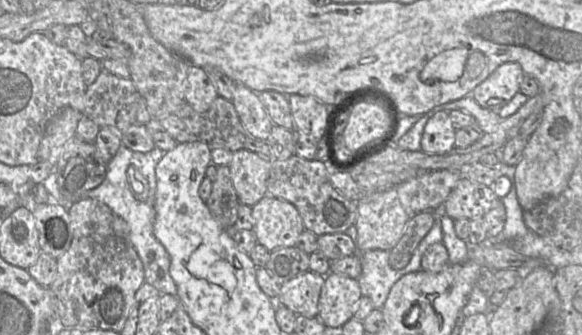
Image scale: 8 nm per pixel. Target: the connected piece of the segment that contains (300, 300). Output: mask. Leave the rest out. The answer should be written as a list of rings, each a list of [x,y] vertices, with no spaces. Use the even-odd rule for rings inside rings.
[[[311,270],[282,283],[278,303],[288,307],[298,315],[316,317],[320,292],[325,275]]]

